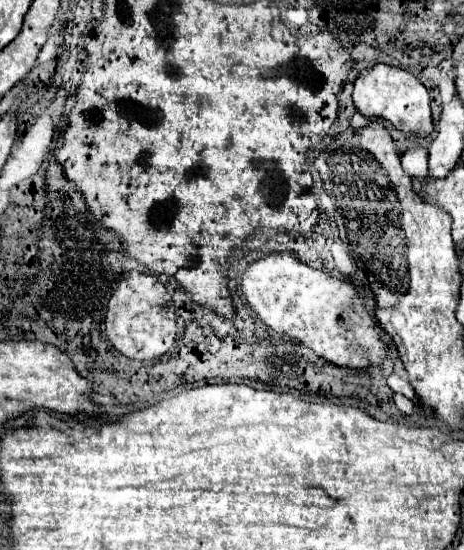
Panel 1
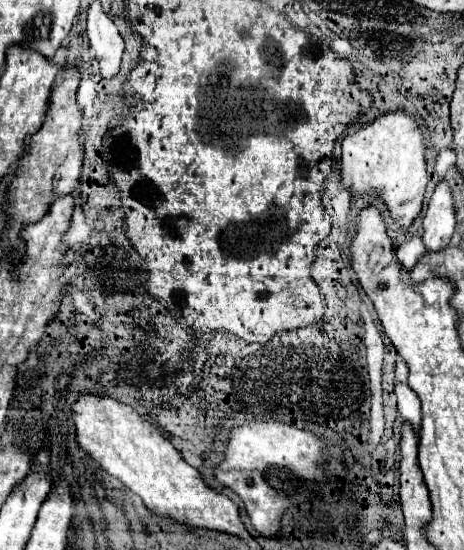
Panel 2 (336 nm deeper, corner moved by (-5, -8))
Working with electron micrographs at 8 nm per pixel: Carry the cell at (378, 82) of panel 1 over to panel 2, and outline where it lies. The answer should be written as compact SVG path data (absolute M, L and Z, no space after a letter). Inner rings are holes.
M389 111L373 119L373 123L361 125L359 131L345 135L343 157L341 157L341 177L351 195L377 193L387 205L391 217L397 219L401 229L407 229L421 211L425 187L429 181L425 165L425 145L427 129L417 123L417 119L405 111Z

